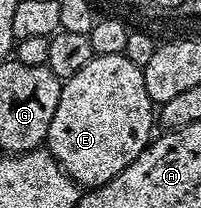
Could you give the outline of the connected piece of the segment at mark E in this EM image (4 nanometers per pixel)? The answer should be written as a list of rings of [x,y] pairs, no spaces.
[[[124,53],[95,55],[87,67],[64,78],[47,148],[78,186],[106,185],[149,145],[154,136],[153,121],[155,125],[155,103],[147,95],[143,69]]]

